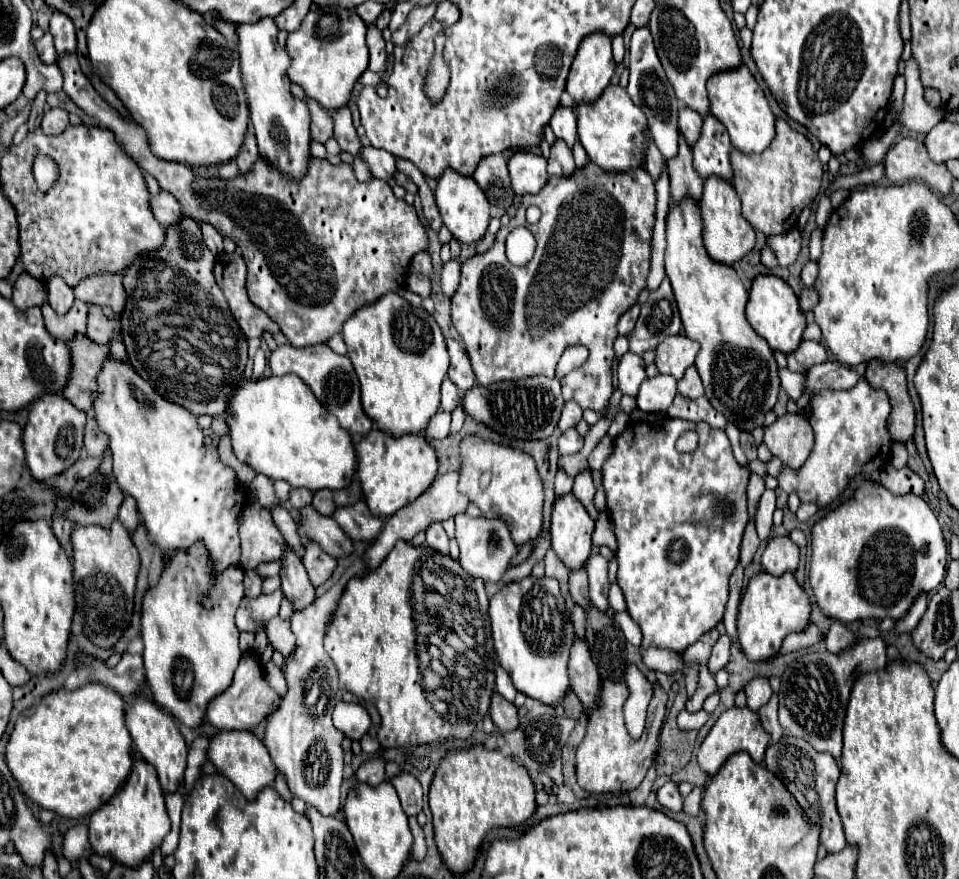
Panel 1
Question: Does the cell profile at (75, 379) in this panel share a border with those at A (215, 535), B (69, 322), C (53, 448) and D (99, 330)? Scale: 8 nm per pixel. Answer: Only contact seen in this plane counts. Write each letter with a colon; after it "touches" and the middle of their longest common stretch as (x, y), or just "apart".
A: touches (95, 383)
B: touches (73, 335)
C: touches (74, 404)
D: touches (95, 341)

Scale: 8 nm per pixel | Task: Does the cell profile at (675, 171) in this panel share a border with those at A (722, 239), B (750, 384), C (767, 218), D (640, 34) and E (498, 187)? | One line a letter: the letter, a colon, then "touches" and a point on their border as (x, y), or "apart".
A: touches (703, 189)
B: touches (683, 199)
C: apart
D: touches (677, 147)
E: apart

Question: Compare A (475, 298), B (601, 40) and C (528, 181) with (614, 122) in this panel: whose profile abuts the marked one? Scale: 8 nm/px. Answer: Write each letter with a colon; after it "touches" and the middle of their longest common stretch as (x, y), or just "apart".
A: touches (613, 170)
B: touches (595, 99)
C: apart

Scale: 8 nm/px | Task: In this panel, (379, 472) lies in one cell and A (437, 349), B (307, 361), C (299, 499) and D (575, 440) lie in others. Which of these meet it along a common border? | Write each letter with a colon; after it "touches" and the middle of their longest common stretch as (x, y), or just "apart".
A: touches (394, 434)
B: touches (368, 432)
C: apart
D: apart

